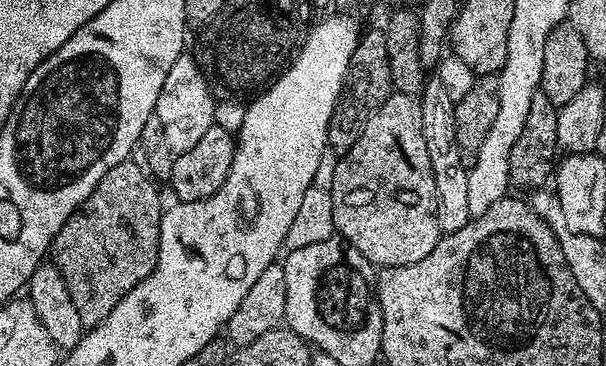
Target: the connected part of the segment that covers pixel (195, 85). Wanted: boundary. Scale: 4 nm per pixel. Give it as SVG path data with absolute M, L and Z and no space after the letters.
M179 55L177 61L168 69L153 113L159 119L158 131L162 133L164 143L174 155L192 149L192 145L196 145L196 141L200 141L200 137L204 137L204 133L208 133L208 129L215 126L215 96L198 68L197 58L190 56L189 59L188 55Z

